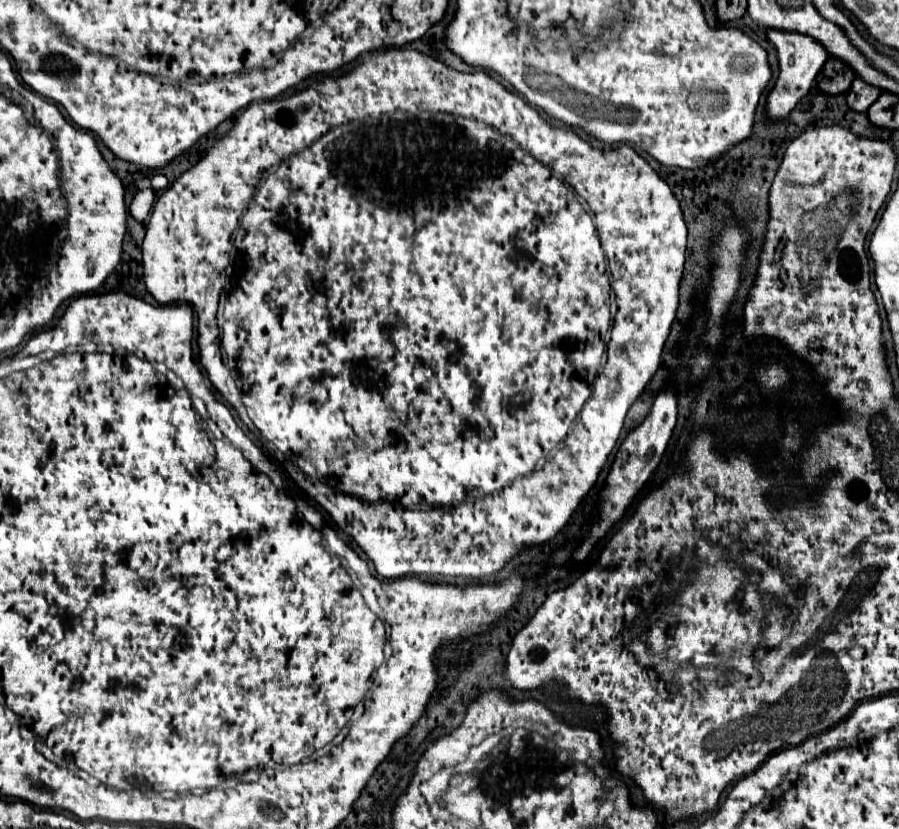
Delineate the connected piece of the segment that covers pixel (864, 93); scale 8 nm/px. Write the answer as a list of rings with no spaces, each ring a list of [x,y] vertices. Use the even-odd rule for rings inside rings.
[[[855,78],[847,94],[847,104],[857,112],[865,112],[875,102],[875,98],[879,98],[879,94],[881,90],[877,90],[877,86],[867,84],[863,78]]]

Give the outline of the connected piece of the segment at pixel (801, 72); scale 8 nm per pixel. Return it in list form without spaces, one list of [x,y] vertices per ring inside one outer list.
[[[765,30],[765,32],[767,32],[767,38],[777,48],[779,68],[781,68],[779,78],[767,98],[767,116],[771,120],[779,120],[779,118],[785,118],[797,106],[797,102],[809,92],[813,80],[817,78],[819,70],[829,58],[829,52],[825,50],[825,46],[819,46],[815,38],[809,38],[805,34],[793,34],[793,32],[783,32],[783,30]]]

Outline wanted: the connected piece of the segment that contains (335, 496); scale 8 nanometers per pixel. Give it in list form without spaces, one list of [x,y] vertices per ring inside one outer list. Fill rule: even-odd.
[[[405,46],[405,47],[401,47],[401,48],[387,48],[387,49],[383,49],[383,50],[378,50],[378,51],[377,51],[377,52],[373,52],[373,54],[365,54],[365,56],[363,56],[363,64],[361,64],[361,68],[359,68],[359,66],[357,66],[357,68],[353,68],[353,70],[351,70],[351,72],[347,72],[347,74],[341,74],[341,76],[337,76],[337,78],[327,78],[327,80],[321,80],[321,82],[313,82],[313,84],[311,84],[311,86],[309,86],[309,88],[305,88],[305,90],[301,90],[301,92],[297,92],[297,94],[293,94],[293,96],[285,96],[285,98],[275,98],[275,100],[269,100],[269,102],[253,102],[253,104],[251,104],[251,106],[247,106],[247,110],[245,110],[245,112],[243,112],[243,114],[241,114],[241,116],[239,116],[239,120],[237,120],[237,122],[235,122],[235,126],[233,126],[233,130],[231,130],[231,132],[229,132],[229,134],[225,134],[225,136],[223,136],[223,138],[221,138],[221,140],[219,140],[219,142],[217,142],[217,144],[215,144],[215,146],[213,146],[213,148],[211,148],[211,150],[209,150],[209,152],[207,152],[207,154],[205,154],[205,156],[203,156],[203,158],[201,158],[201,160],[199,160],[199,162],[197,162],[197,164],[195,164],[195,166],[193,166],[193,168],[191,168],[191,170],[187,170],[187,172],[185,172],[185,174],[181,174],[181,176],[179,176],[179,178],[177,178],[177,180],[175,180],[175,182],[173,182],[173,184],[171,184],[171,186],[169,186],[169,190],[165,190],[165,192],[163,192],[163,194],[161,194],[161,196],[159,196],[159,200],[157,200],[157,202],[155,202],[155,208],[153,208],[153,216],[151,216],[151,220],[149,220],[149,226],[147,226],[147,231],[146,231],[146,234],[145,234],[145,237],[144,237],[144,240],[143,240],[143,270],[144,270],[144,272],[143,272],[143,280],[144,280],[144,282],[145,282],[145,285],[146,285],[146,288],[147,288],[147,290],[148,290],[148,292],[149,292],[149,294],[151,294],[151,296],[153,296],[153,298],[155,298],[155,300],[157,300],[157,303],[159,303],[159,304],[161,304],[161,305],[165,305],[165,304],[169,304],[169,302],[183,302],[183,304],[191,304],[191,306],[193,306],[193,310],[194,310],[194,311],[195,311],[195,312],[196,312],[196,316],[197,316],[197,320],[198,320],[198,326],[197,326],[197,330],[198,330],[198,338],[197,338],[197,344],[199,344],[199,354],[200,354],[200,364],[201,364],[201,366],[202,366],[202,367],[203,367],[203,368],[204,368],[204,369],[205,369],[205,370],[207,370],[207,374],[209,374],[209,380],[211,380],[211,382],[213,382],[213,386],[215,386],[215,388],[217,388],[217,390],[219,390],[219,394],[221,394],[221,396],[223,396],[223,398],[225,398],[225,400],[227,400],[227,402],[229,402],[229,404],[233,404],[233,397],[234,397],[234,398],[235,398],[235,396],[237,396],[237,397],[236,397],[236,398],[241,398],[241,400],[243,400],[243,404],[245,404],[245,408],[247,408],[247,414],[249,414],[249,418],[251,418],[251,420],[253,420],[253,424],[255,424],[255,428],[257,428],[257,430],[259,430],[259,432],[261,432],[261,434],[263,434],[263,438],[265,438],[265,440],[269,440],[269,442],[271,442],[271,444],[273,444],[273,446],[275,446],[275,448],[277,448],[277,450],[279,450],[279,452],[281,452],[281,454],[283,454],[283,456],[285,456],[285,458],[283,458],[283,460],[285,460],[285,462],[293,462],[293,464],[297,464],[297,466],[299,466],[299,468],[301,468],[301,470],[303,470],[303,472],[305,472],[305,474],[307,474],[307,476],[311,476],[311,478],[315,478],[315,480],[319,480],[319,482],[307,482],[307,480],[305,480],[305,482],[295,482],[295,484],[297,484],[297,486],[299,486],[299,488],[301,488],[301,490],[303,490],[303,492],[305,492],[305,494],[307,494],[307,496],[309,496],[309,498],[311,498],[311,500],[315,500],[315,502],[317,502],[317,504],[319,504],[319,506],[321,506],[321,508],[323,508],[323,510],[325,510],[325,512],[327,512],[327,514],[329,514],[329,516],[331,516],[331,520],[333,520],[333,522],[335,522],[335,524],[337,524],[337,526],[339,526],[339,528],[341,528],[341,530],[343,530],[343,532],[347,532],[347,534],[349,534],[349,536],[351,536],[351,538],[353,538],[353,540],[355,540],[355,542],[357,542],[357,544],[359,544],[359,548],[361,548],[361,550],[363,550],[363,552],[365,552],[365,554],[367,554],[367,556],[369,556],[369,560],[371,560],[371,562],[373,562],[373,564],[375,564],[375,570],[377,570],[377,574],[379,574],[379,576],[383,576],[383,578],[387,578],[387,580],[393,580],[393,578],[403,578],[403,576],[409,576],[409,574],[417,574],[417,576],[451,576],[451,578],[465,578],[465,580],[475,580],[475,578],[483,578],[483,576],[489,576],[489,574],[495,574],[495,572],[501,572],[501,570],[503,570],[503,568],[505,568],[505,566],[507,566],[507,564],[509,564],[509,562],[511,562],[511,560],[513,560],[513,558],[515,558],[515,556],[519,556],[519,554],[521,554],[521,552],[523,552],[523,550],[527,550],[527,548],[529,548],[529,546],[537,546],[537,544],[543,544],[543,542],[547,542],[547,540],[551,540],[551,538],[553,538],[553,536],[555,536],[555,534],[557,534],[557,532],[559,532],[559,530],[561,530],[561,528],[563,528],[563,526],[565,526],[565,524],[567,524],[567,522],[569,522],[569,518],[571,518],[571,514],[573,514],[573,512],[575,512],[575,508],[577,508],[577,506],[579,506],[579,502],[581,502],[581,500],[583,500],[583,498],[585,498],[585,496],[587,496],[587,492],[589,492],[589,490],[591,490],[591,486],[593,486],[593,484],[595,484],[595,480],[597,480],[597,476],[599,476],[599,472],[601,472],[601,468],[603,468],[603,466],[605,466],[605,462],[607,462],[607,458],[609,458],[609,454],[611,454],[611,450],[613,450],[613,448],[615,448],[615,444],[617,444],[617,438],[619,438],[619,434],[621,434],[621,428],[623,428],[623,422],[625,422],[625,414],[627,414],[627,410],[629,410],[629,408],[631,408],[631,404],[633,404],[633,402],[635,402],[635,400],[637,400],[637,398],[639,398],[639,396],[641,396],[641,392],[643,392],[643,390],[645,390],[645,386],[647,386],[647,382],[649,382],[649,380],[651,380],[651,378],[653,378],[653,374],[655,374],[655,372],[657,372],[657,368],[659,368],[659,362],[661,362],[661,352],[663,352],[663,346],[665,346],[665,340],[667,340],[667,336],[669,336],[669,330],[671,330],[671,324],[673,324],[673,320],[675,320],[675,312],[677,312],[677,304],[679,304],[679,282],[681,282],[681,274],[683,274],[683,262],[685,262],[685,246],[687,246],[687,226],[685,226],[685,222],[683,222],[683,214],[681,214],[681,208],[679,208],[679,202],[677,202],[677,198],[675,198],[675,196],[673,196],[673,192],[671,192],[671,188],[669,188],[669,186],[667,186],[667,184],[665,184],[665,182],[663,182],[663,180],[661,180],[661,178],[659,178],[659,176],[657,176],[657,172],[655,172],[655,170],[653,170],[653,168],[651,168],[651,166],[649,166],[649,164],[647,164],[647,162],[645,162],[645,160],[643,160],[643,158],[641,158],[641,156],[639,156],[639,154],[637,154],[637,152],[635,152],[635,150],[633,150],[633,148],[629,148],[629,146],[619,146],[619,148],[607,148],[607,150],[599,150],[599,148],[593,148],[593,146],[589,146],[589,144],[587,144],[587,142],[585,142],[585,140],[581,140],[581,138],[579,138],[579,136],[577,136],[577,134],[575,134],[575,132],[571,132],[571,130],[569,130],[569,132],[567,132],[567,130],[563,130],[563,128],[555,128],[555,130],[553,130],[553,126],[549,126],[549,124],[547,124],[547,122],[545,122],[545,120],[543,120],[543,118],[541,118],[541,116],[539,116],[539,114],[537,114],[537,110],[535,110],[535,108],[531,108],[531,106],[529,106],[529,104],[527,104],[527,102],[523,102],[523,100],[521,100],[521,98],[519,98],[519,96],[515,96],[515,94],[511,94],[511,92],[509,92],[509,90],[505,90],[505,88],[503,88],[503,86],[501,86],[501,84],[499,84],[499,82],[495,82],[495,80],[493,80],[493,78],[491,78],[491,76],[489,76],[489,74],[485,74],[485,72],[483,72],[483,70],[477,70],[477,72],[457,72],[457,70],[451,70],[451,68],[447,68],[447,66],[445,66],[445,64],[441,64],[441,62],[439,62],[439,60],[435,60],[435,58],[431,58],[431,56],[427,56],[427,54],[421,54],[421,52],[417,52],[417,50],[414,50],[414,49],[412,49],[412,48],[410,48],[410,47],[407,47],[407,46]],[[352,120],[354,120],[354,121],[356,121],[356,122],[357,122],[357,121],[358,121],[358,122],[361,122],[361,123],[362,123],[362,124],[363,124],[363,123],[365,123],[365,126],[363,126],[363,128],[355,128],[355,124],[345,124],[345,122],[351,122],[351,121],[352,121]],[[275,164],[279,164],[279,166],[277,166],[277,170],[273,170],[273,174],[269,174],[269,178],[265,178],[265,182],[261,182],[261,186],[257,186],[257,184],[259,184],[259,180],[261,180],[261,176],[263,176],[263,172],[265,172],[265,170],[269,170],[269,168],[271,168],[271,166],[275,166]],[[579,194],[581,194],[581,198],[585,198],[585,202],[587,202],[587,204],[589,204],[589,210],[591,210],[591,214],[593,214],[593,218],[595,218],[595,226],[597,226],[597,230],[595,230],[595,226],[593,226],[593,220],[591,220],[591,216],[589,216],[589,214],[585,214],[585,208],[583,208],[583,204],[581,204],[581,202],[579,202],[579,200],[577,200],[577,196],[579,196]],[[601,246],[603,246],[603,250],[605,250],[605,254],[607,254],[607,258],[608,258],[608,260],[609,260],[609,267],[610,267],[610,269],[611,269],[611,272],[612,272],[612,281],[613,281],[613,282],[612,282],[612,283],[611,283],[611,280],[609,280],[609,276],[607,276],[607,264],[605,264],[605,254],[603,254],[603,250],[601,250]],[[611,286],[612,286],[612,289],[614,289],[614,294],[615,294],[615,298],[616,298],[616,302],[617,302],[617,316],[615,316],[615,317],[614,317],[614,325],[613,325],[613,327],[612,327],[612,329],[611,329],[611,342],[609,342],[609,350],[607,350],[607,362],[605,362],[605,366],[603,366],[603,372],[601,372],[601,378],[597,378],[597,374],[599,374],[599,370],[601,370],[601,362],[603,362],[603,356],[605,356],[605,340],[603,340],[603,338],[605,338],[605,335],[606,335],[606,334],[607,334],[607,332],[608,332],[608,330],[609,330],[609,327],[610,327],[610,321],[611,321],[611,313],[610,313],[610,307],[609,307],[609,296],[611,296]],[[221,292],[223,292],[223,294],[225,294],[225,298],[227,298],[227,302],[225,302],[225,322],[223,322],[223,336],[221,336],[221,344],[219,344],[219,329],[218,329],[218,326],[217,326],[217,322],[216,322],[216,314],[217,314],[217,310],[218,310],[218,305],[219,305],[219,299],[220,299],[220,294],[221,294]],[[221,346],[223,346],[223,350],[225,350],[225,354],[227,354],[227,358],[229,358],[229,364],[231,364],[231,370],[230,370],[230,369],[229,369],[229,368],[227,368],[227,367],[226,367],[226,366],[225,366],[225,365],[224,365],[224,363],[223,363],[223,362],[222,362],[222,357],[221,357],[221,356],[222,356],[222,351],[221,351]]]

